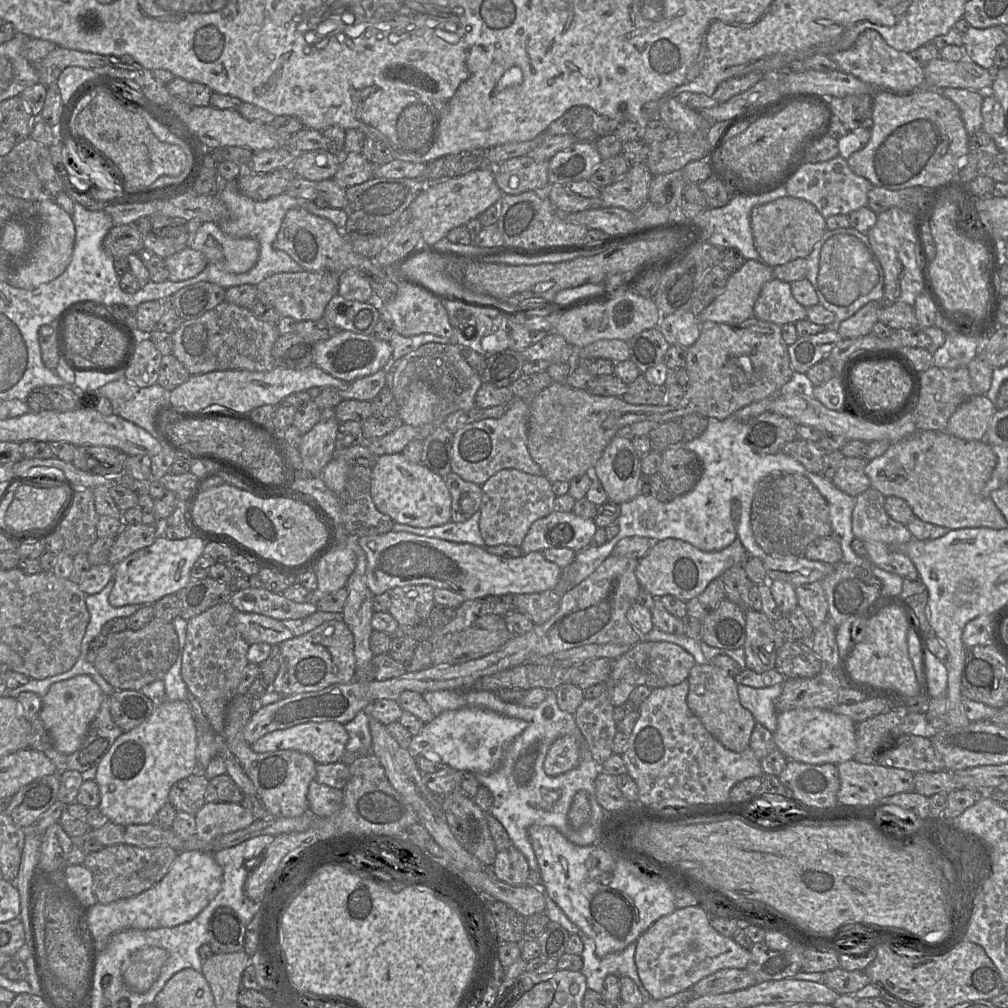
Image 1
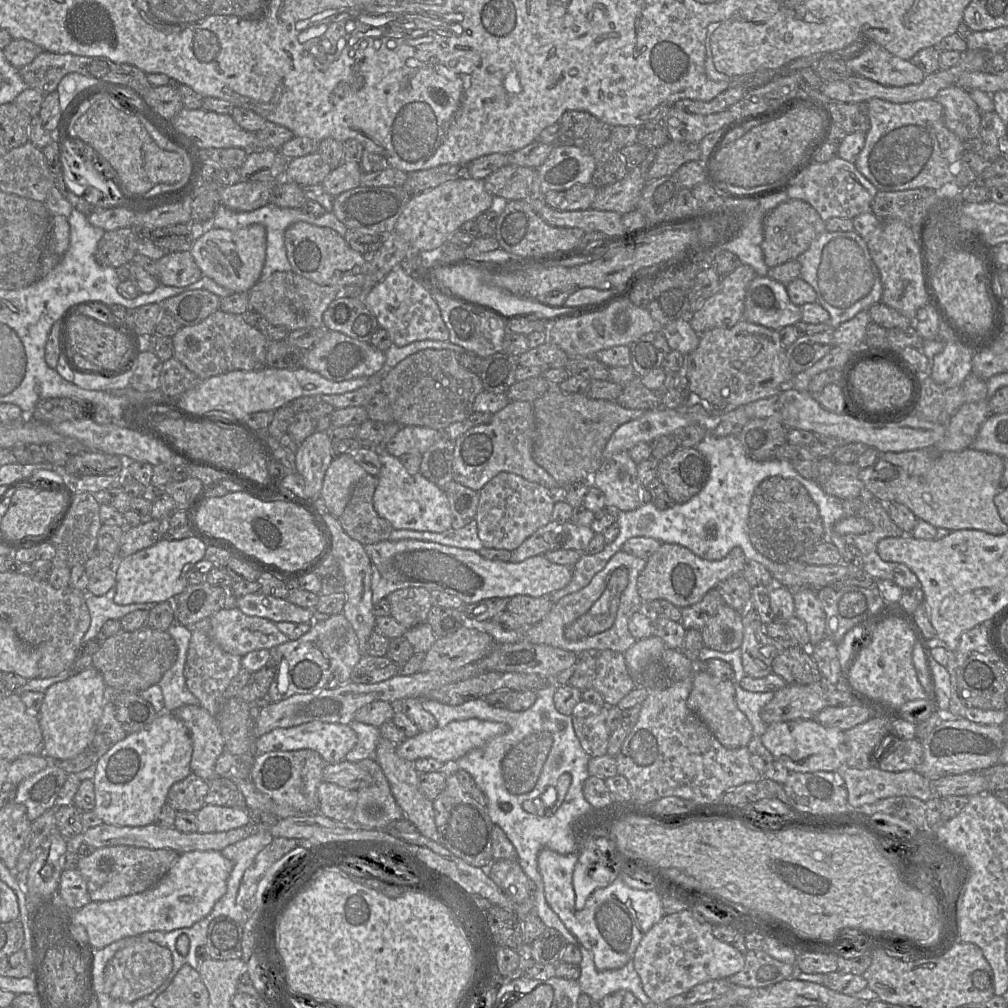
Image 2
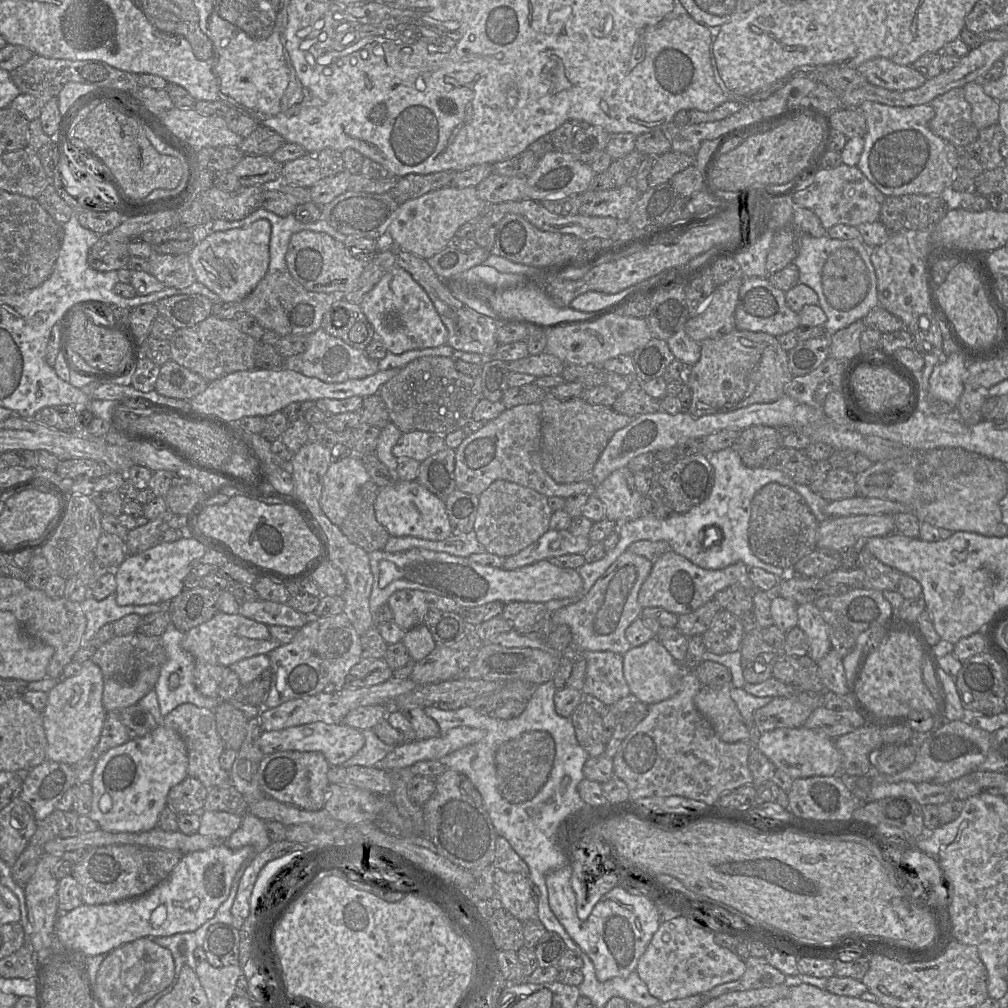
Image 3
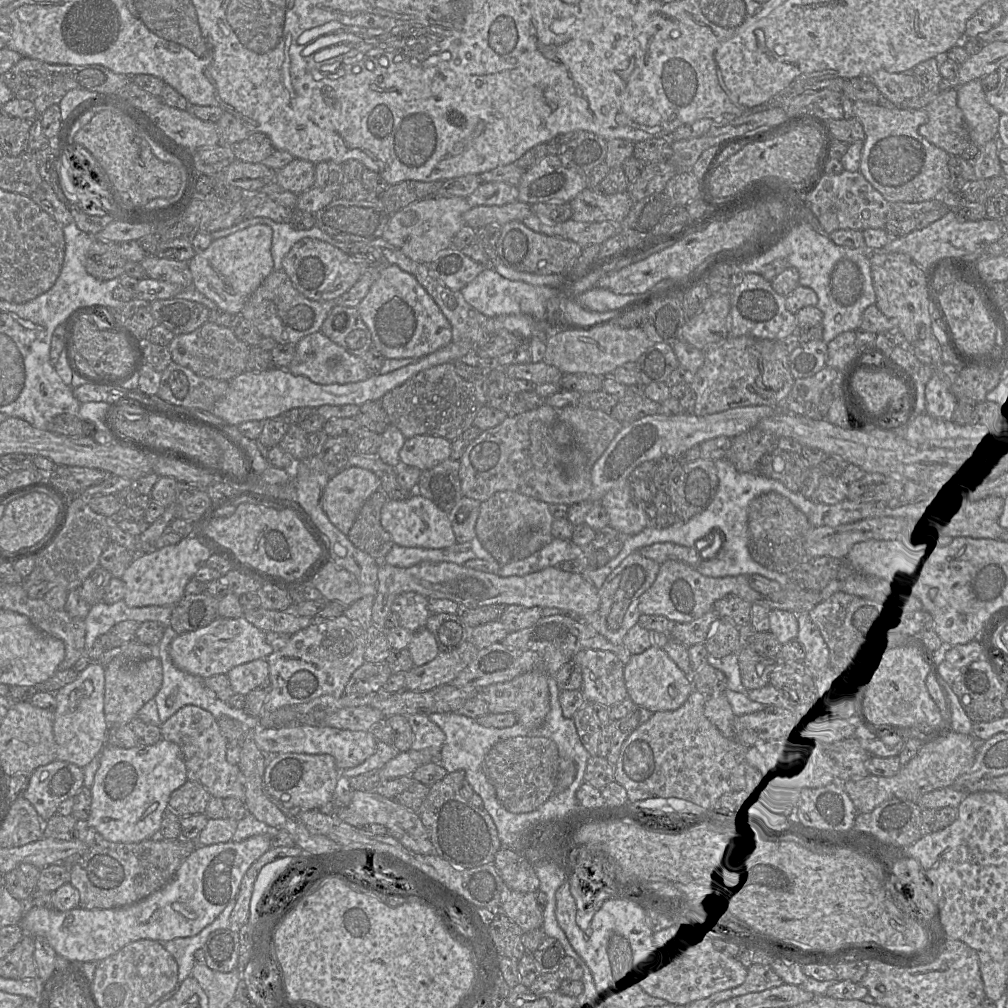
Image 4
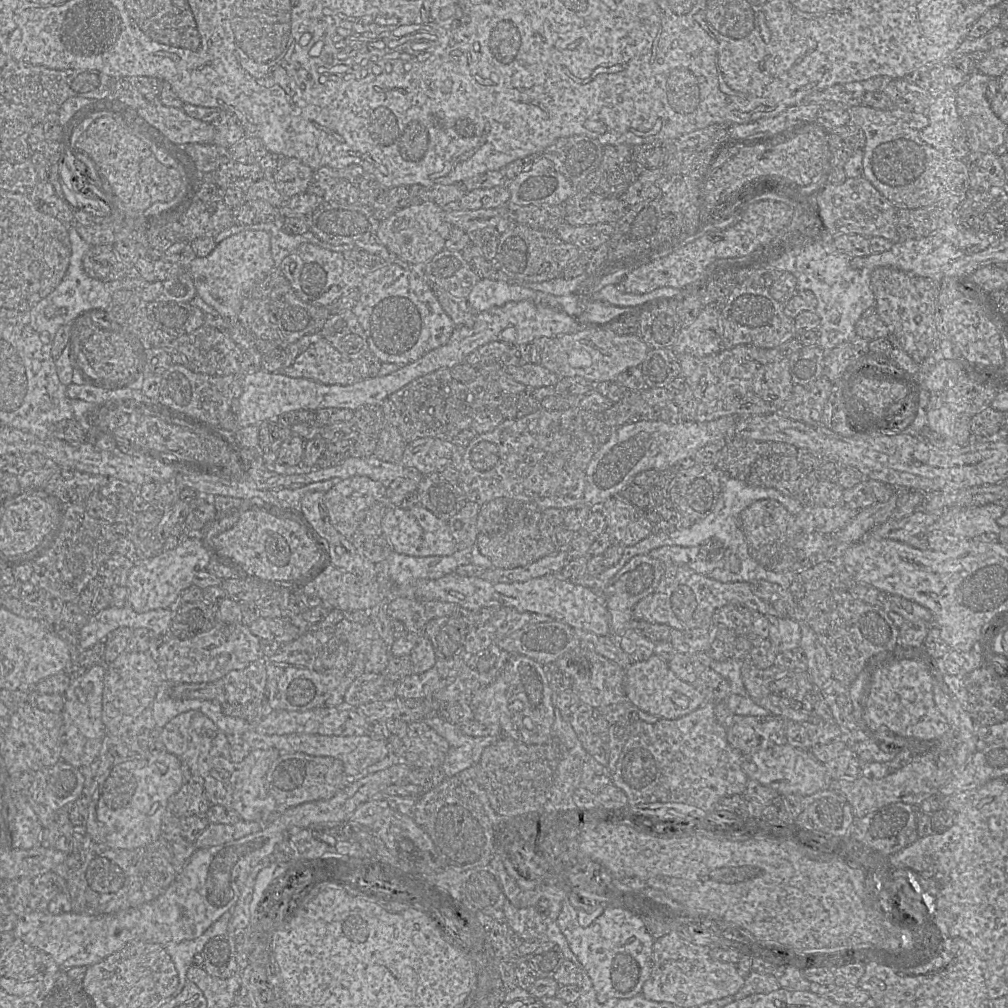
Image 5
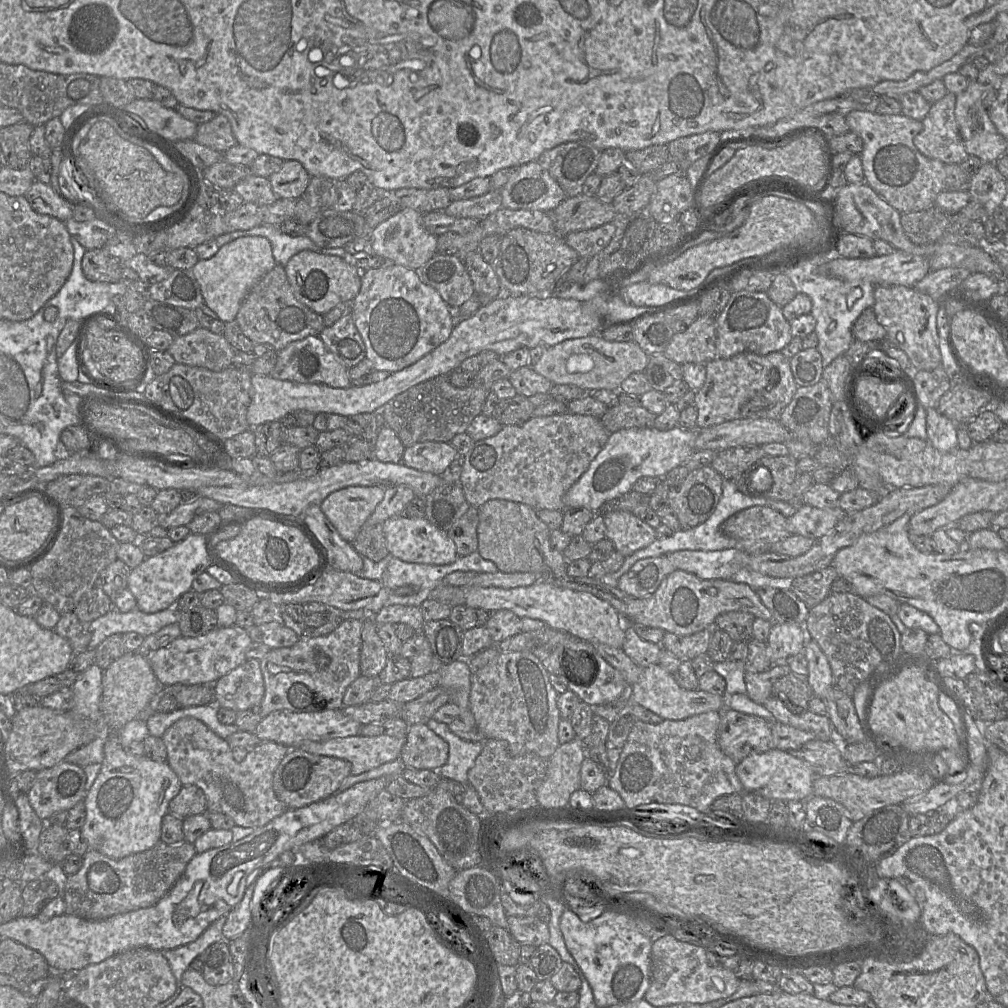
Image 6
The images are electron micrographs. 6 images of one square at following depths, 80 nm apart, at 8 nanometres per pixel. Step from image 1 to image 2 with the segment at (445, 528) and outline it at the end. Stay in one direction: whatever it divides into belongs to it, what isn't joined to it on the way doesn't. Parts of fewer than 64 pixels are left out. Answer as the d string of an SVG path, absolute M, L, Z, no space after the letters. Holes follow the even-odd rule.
M475 519L460 529L450 528L440 533L393 529L389 536L389 540L391 541L407 539L436 542L446 546L473 551L479 551L483 548L483 544L478 537L477 522Z

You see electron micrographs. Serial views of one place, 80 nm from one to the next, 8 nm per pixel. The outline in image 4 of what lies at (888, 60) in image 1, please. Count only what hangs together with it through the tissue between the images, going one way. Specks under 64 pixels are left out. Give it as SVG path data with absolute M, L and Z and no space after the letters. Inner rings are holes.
M878 70L868 77L881 93L884 100L899 107L904 101L920 96L923 85L911 72L889 73Z

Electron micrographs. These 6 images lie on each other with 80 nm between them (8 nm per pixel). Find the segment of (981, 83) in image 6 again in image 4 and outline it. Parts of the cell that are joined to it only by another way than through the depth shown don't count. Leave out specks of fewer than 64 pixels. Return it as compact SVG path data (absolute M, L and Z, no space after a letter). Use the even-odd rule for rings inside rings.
M972 80L956 91L957 104L964 115L972 144L980 148L998 138L1000 113L988 103L981 81Z

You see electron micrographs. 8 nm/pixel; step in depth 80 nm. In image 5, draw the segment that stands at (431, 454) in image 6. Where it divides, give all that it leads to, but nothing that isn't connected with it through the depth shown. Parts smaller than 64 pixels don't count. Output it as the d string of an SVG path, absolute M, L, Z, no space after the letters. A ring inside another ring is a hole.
M433 437L418 438L406 443L401 464L428 475L450 465L454 452L453 441Z

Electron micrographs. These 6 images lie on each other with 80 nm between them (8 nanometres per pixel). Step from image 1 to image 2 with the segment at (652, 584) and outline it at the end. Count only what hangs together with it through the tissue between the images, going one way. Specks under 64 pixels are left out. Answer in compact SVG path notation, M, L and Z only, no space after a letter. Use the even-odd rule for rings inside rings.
M662 543L659 549L646 559L646 565L639 573L637 590L642 601L667 600L684 608L699 602L712 588L726 578L742 574L745 555L740 547L734 547L720 560L706 560L695 555L688 548L674 543Z

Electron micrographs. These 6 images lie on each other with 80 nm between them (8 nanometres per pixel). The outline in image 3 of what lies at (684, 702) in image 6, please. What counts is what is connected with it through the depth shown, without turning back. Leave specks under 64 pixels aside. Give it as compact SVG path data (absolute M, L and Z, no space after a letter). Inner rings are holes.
M656 637L646 643L630 647L623 654L623 674L630 693L638 701L650 705L674 696L681 688L683 666L679 664Z

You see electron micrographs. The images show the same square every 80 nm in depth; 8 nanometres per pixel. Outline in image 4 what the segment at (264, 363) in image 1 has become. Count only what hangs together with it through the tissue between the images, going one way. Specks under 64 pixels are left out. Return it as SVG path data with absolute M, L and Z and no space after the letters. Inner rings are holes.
M207 321L196 330L176 334L168 345L172 361L191 369L197 375L229 381L246 371L250 346L241 341L230 327Z

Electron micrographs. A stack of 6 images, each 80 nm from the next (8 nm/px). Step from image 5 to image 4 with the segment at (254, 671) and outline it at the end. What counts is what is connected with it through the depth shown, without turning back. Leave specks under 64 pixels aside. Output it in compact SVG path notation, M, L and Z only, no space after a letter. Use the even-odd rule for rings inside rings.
M257 659L232 668L227 676L234 692L246 696L255 688L267 684L269 664L267 659Z

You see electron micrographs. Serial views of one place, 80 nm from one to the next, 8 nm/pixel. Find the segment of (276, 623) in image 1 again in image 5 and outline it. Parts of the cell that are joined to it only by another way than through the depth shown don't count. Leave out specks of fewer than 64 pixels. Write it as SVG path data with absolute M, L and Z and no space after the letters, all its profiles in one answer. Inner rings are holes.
M217 623L209 631L191 638L179 639L166 635L154 650L154 658L162 672L164 680L181 683L215 682L232 670L246 668L258 659L264 659L261 639L255 636L248 626L242 623Z

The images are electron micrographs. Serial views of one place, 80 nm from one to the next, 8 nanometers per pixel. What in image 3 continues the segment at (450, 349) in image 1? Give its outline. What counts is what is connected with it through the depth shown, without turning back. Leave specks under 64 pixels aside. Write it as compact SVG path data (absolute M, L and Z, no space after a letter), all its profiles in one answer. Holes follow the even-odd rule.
M424 356L406 364L380 387L378 394L386 404L390 421L402 433L419 430L441 436L462 429L472 420L473 410L483 398L481 377L459 372L455 360L444 356Z

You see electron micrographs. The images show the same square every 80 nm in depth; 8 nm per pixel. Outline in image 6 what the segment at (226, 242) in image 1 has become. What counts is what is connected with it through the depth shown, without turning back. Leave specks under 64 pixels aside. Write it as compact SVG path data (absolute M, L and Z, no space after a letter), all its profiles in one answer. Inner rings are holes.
M242 236L219 248L209 259L198 260L192 273L196 278L204 303L224 323L235 320L243 300L256 283L277 265L270 241L263 236Z

